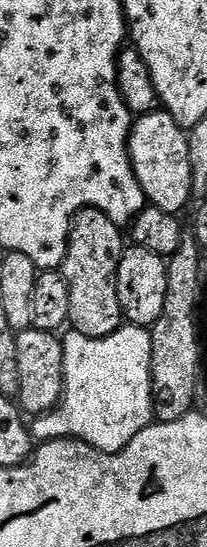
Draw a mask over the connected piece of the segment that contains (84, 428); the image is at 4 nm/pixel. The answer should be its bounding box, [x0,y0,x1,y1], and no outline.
[30,326,153,452]

